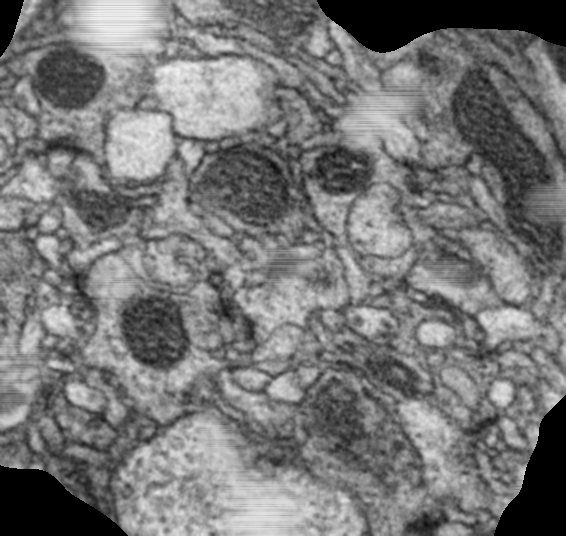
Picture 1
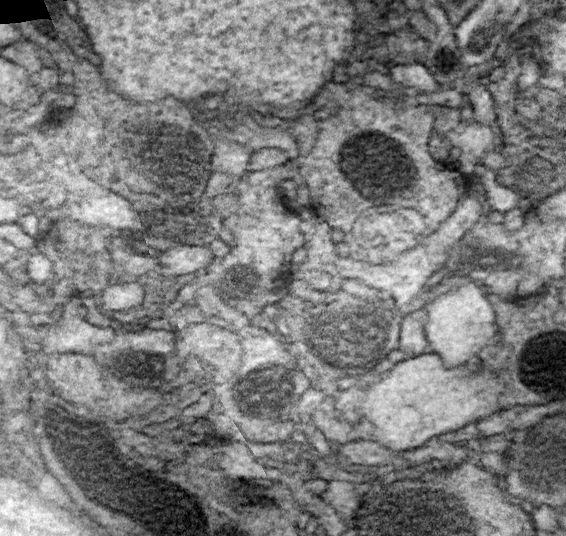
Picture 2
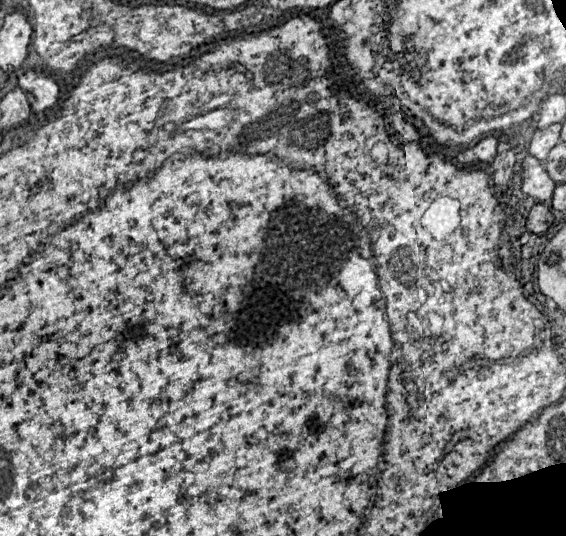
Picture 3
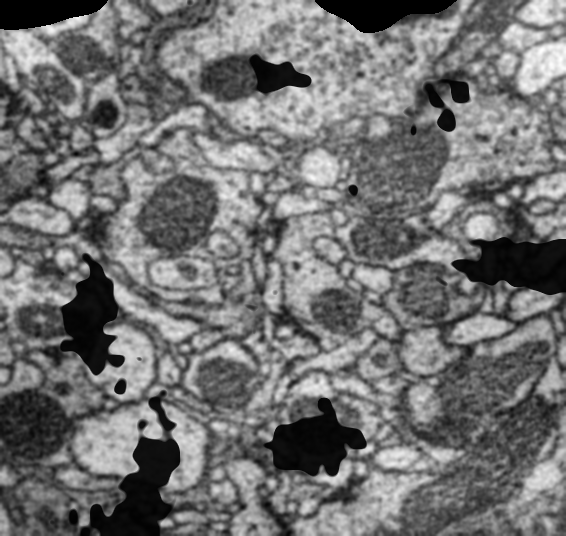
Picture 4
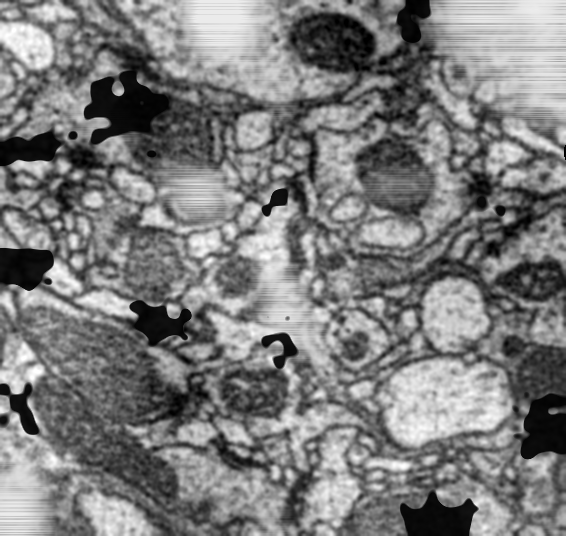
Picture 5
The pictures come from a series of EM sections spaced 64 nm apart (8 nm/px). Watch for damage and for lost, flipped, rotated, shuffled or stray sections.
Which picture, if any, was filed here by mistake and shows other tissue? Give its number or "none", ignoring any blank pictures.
3

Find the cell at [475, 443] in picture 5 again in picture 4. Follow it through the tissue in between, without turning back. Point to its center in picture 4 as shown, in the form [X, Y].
[72, 477]

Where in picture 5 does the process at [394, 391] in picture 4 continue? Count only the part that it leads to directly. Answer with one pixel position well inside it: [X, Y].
[193, 353]

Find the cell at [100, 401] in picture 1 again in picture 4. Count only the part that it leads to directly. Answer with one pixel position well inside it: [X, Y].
[139, 120]

